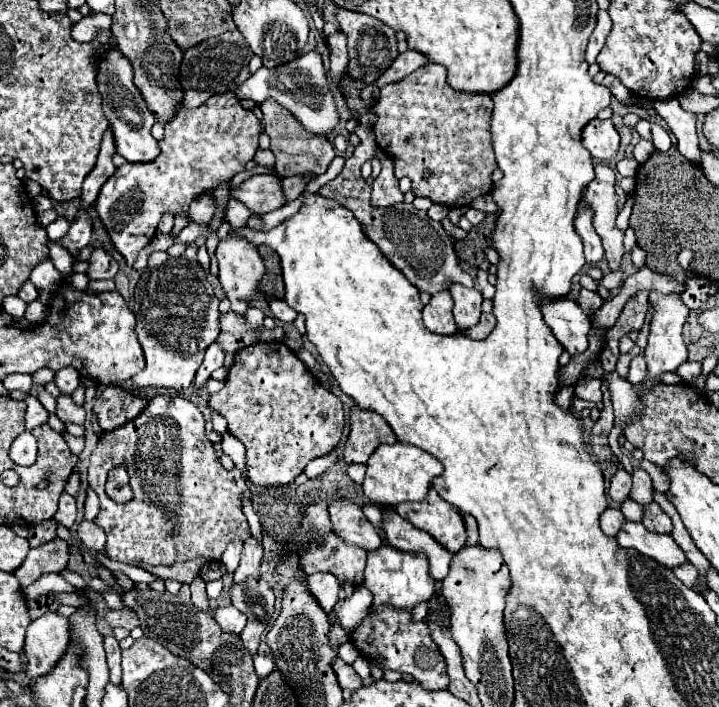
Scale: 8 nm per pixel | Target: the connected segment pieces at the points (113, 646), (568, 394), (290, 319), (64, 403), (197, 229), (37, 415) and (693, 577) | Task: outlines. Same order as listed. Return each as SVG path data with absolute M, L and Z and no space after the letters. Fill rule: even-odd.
M104 637L104 651L106 651L106 661L108 661L108 669L110 669L110 683L112 685L120 685L120 645L116 637Z
M573 385L565 387L564 389L561 389L557 394L556 394L556 403L564 408L568 409L571 404L572 396L574 394L574 387Z
M270 301L270 309L272 309L274 317L280 319L282 323L294 323L298 317L298 313L294 309L290 309L286 305L286 301Z
M60 395L56 399L56 415L62 423L78 423L84 425L84 409L72 401L70 395Z
M188 223L180 233L174 233L174 241L180 243L194 243L198 235L208 237L208 225L198 225L198 223Z
M26 393L24 403L28 405L28 413L26 413L26 427L28 429L34 429L34 427L48 421L48 411L44 409L44 405L32 393Z
M688 563L688 565L684 565L684 567L678 567L678 569L674 571L674 575L680 577L690 589L698 587L698 569L696 569L692 563Z

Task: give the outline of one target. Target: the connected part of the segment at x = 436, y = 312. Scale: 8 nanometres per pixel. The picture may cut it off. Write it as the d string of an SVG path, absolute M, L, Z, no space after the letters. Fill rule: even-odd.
M440 291L432 295L430 303L422 309L422 319L428 331L438 335L454 335L454 315L452 315L452 295L448 291Z

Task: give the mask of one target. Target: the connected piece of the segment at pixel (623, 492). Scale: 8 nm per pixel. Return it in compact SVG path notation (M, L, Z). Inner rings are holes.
M620 469L620 471L612 477L612 481L610 481L608 495L610 495L614 501L622 503L622 501L626 501L628 493L630 493L630 487L632 487L632 475L628 475L624 469Z

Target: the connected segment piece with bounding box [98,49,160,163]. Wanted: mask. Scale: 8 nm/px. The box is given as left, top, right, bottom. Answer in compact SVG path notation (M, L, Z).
M114 49L106 57L98 59L98 89L102 93L104 113L114 131L118 155L122 155L128 163L154 161L160 155L158 141L150 133L150 129L156 121L154 121L154 115L146 109L146 105L142 105L142 95L138 93L136 85L132 83L130 61L126 61L126 57L122 57L122 53L118 53L118 49Z

